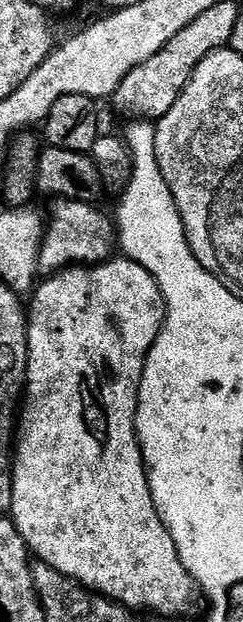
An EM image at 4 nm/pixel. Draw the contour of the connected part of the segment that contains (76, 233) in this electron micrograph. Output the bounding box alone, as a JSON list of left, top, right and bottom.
[39,198,118,273]

